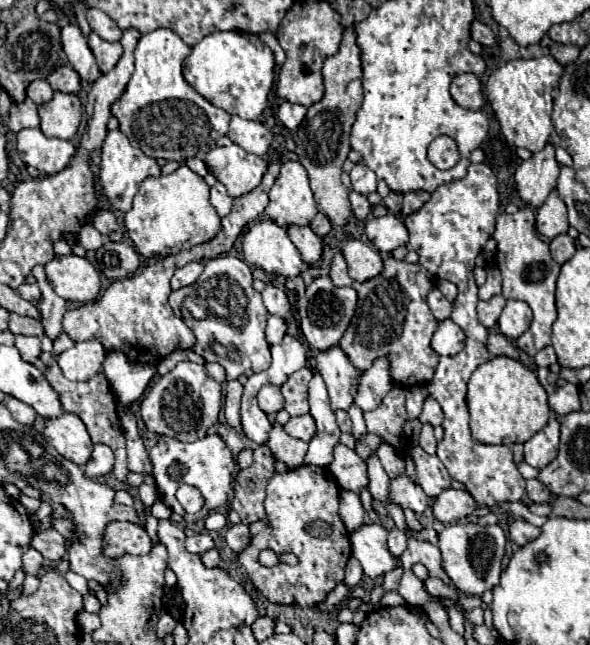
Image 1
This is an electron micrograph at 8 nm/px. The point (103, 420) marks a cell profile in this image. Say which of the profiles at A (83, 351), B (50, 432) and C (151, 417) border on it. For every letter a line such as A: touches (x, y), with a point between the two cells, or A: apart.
A: touches (73, 380)
B: touches (83, 424)
C: apart

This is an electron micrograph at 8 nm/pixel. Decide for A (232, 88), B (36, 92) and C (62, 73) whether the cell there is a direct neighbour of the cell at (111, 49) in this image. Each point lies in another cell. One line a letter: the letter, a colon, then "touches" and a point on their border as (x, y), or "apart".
A: apart
B: apart
C: apart

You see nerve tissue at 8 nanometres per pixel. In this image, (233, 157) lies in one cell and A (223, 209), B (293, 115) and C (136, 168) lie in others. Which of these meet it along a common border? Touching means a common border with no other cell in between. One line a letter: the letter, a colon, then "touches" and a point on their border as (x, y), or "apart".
A: touches (225, 188)
B: apart
C: apart

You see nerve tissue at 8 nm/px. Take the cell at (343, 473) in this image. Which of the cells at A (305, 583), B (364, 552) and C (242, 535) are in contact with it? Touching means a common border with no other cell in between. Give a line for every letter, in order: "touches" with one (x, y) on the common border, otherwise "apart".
A: touches (334, 477)
B: apart
C: apart

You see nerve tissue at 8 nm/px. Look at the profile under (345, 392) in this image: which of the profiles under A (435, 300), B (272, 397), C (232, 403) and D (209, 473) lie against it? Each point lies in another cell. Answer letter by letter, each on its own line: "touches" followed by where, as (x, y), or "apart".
A: apart
B: apart
C: apart
D: apart

